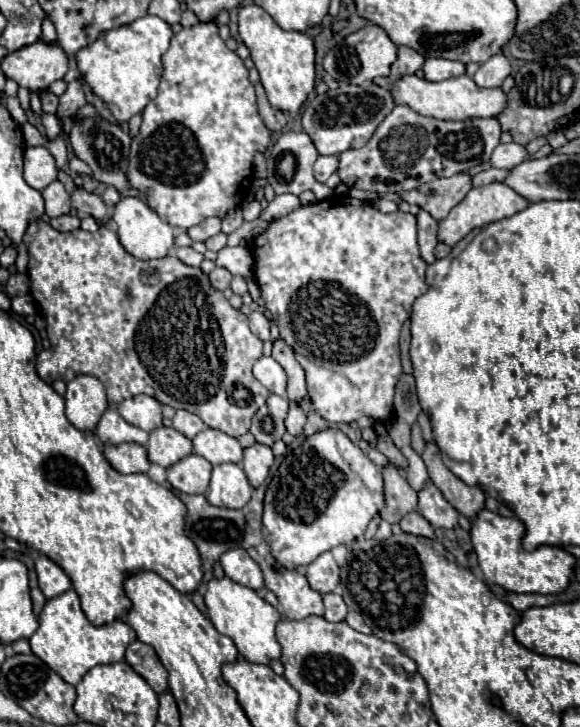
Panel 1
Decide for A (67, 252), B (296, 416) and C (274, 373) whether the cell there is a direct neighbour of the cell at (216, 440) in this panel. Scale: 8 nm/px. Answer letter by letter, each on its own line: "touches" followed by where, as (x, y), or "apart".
A: touches (222, 431)
B: apart
C: apart

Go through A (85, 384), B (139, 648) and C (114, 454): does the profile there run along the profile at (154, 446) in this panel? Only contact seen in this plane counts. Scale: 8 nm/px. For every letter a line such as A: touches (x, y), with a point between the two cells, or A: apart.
A: apart
B: apart
C: touches (147, 455)

